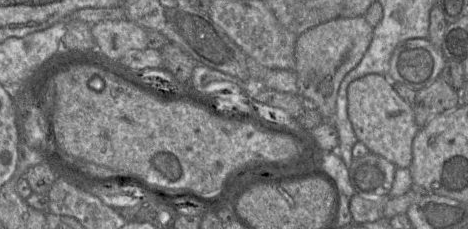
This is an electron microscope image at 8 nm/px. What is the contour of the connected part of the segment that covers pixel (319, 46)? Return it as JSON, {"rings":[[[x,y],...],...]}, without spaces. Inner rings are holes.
{"rings":[[[364,16],[322,23],[298,36],[295,44],[295,73],[299,96],[315,102],[324,122],[335,127],[336,100],[346,74],[362,60],[373,39],[373,27]]]}

